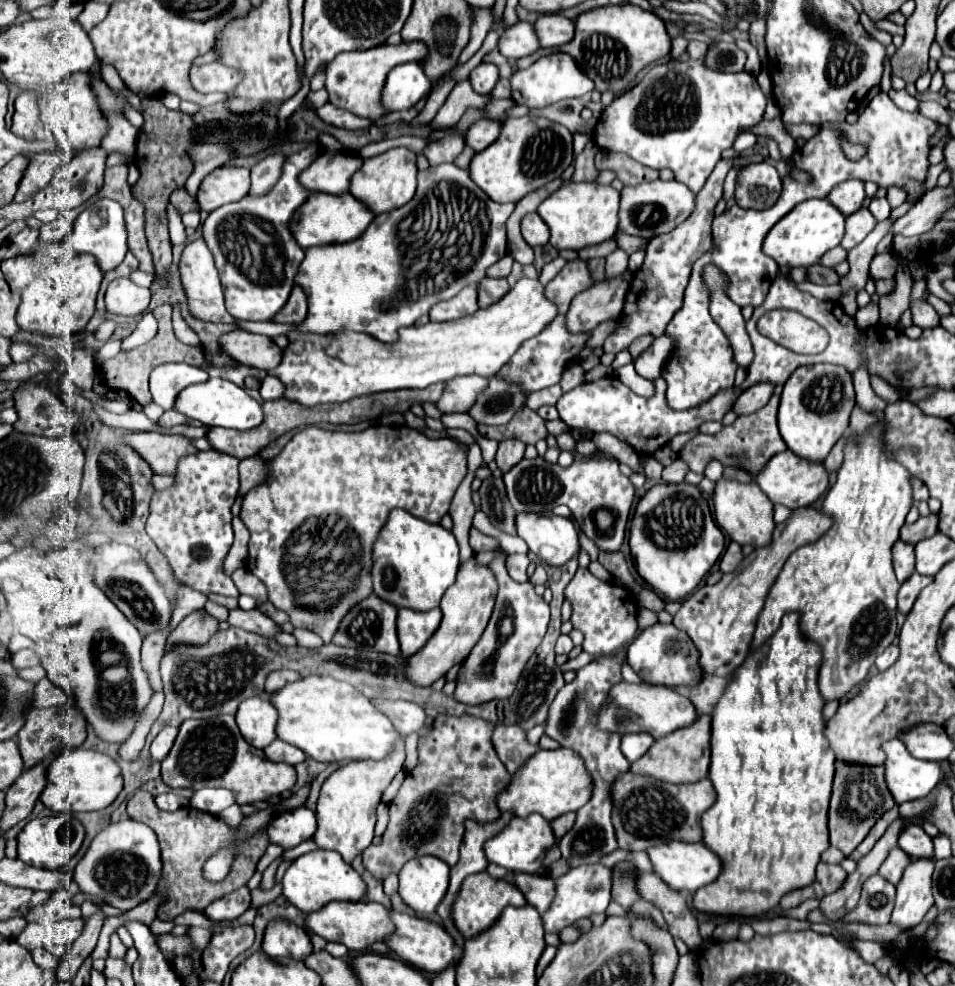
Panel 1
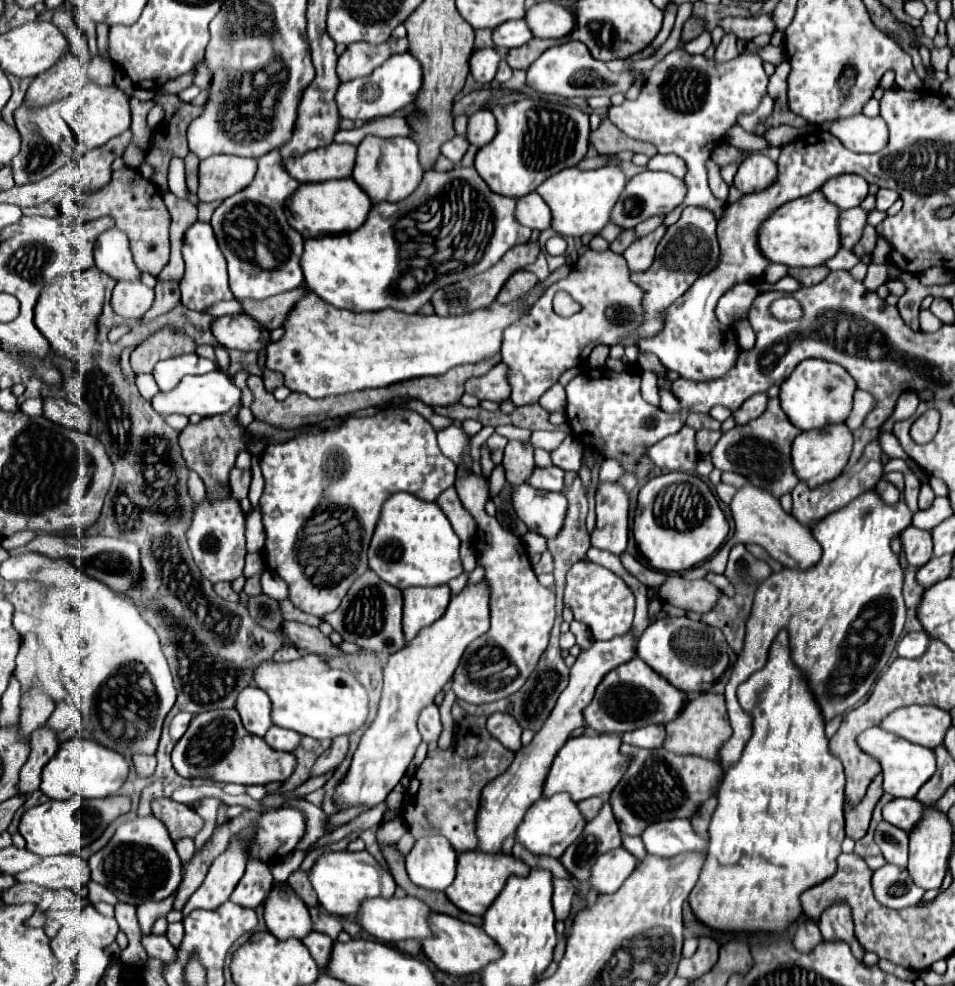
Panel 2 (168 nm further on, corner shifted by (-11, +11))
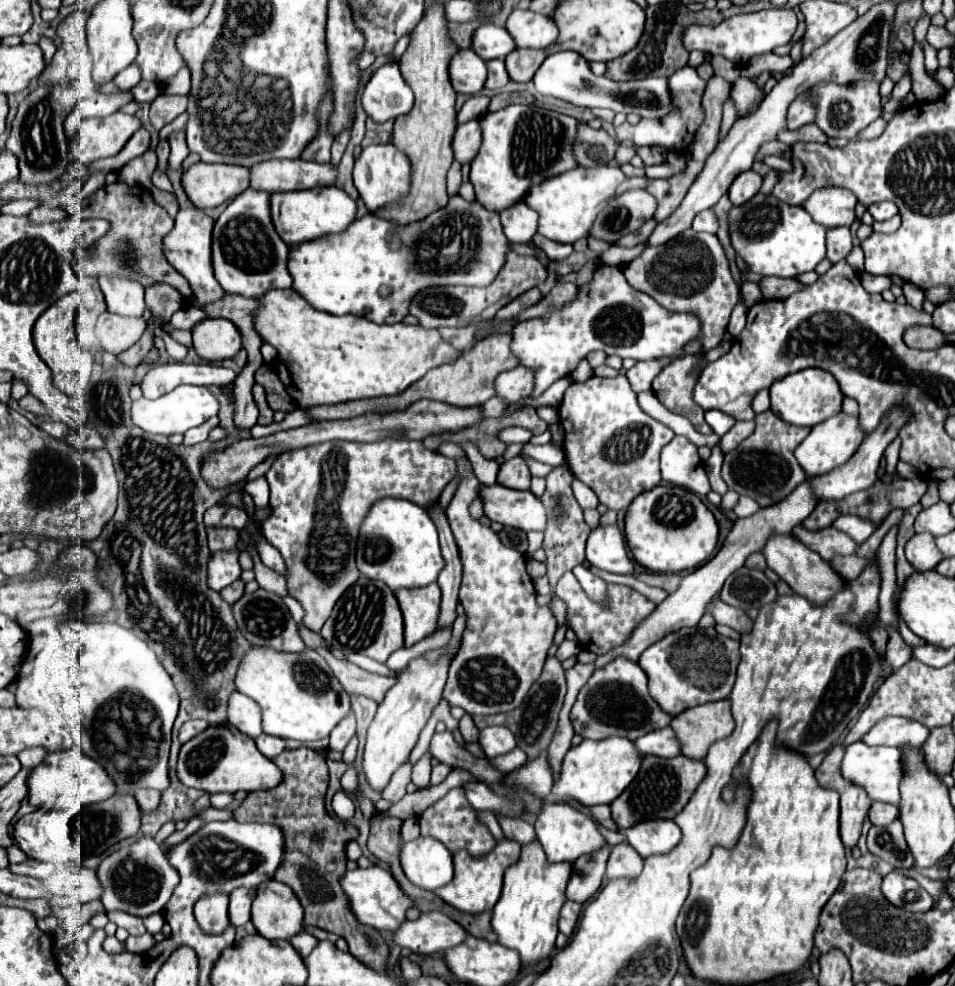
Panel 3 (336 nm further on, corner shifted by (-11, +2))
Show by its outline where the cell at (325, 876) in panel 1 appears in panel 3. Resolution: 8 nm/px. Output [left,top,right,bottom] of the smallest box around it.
[341,867,415,931]

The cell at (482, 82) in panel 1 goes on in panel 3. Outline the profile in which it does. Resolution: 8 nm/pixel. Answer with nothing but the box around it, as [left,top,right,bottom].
[449,49,487,95]

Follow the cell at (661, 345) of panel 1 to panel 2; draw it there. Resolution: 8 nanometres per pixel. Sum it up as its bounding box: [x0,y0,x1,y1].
[641,370,659,406]

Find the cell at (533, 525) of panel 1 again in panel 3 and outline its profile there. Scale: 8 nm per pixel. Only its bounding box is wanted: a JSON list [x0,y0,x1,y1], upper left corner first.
[477,483,547,531]

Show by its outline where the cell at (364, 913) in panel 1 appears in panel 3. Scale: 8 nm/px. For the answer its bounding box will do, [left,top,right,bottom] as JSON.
[395,911,467,955]

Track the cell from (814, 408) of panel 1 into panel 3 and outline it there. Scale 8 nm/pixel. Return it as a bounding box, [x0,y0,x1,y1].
[769,369,843,427]

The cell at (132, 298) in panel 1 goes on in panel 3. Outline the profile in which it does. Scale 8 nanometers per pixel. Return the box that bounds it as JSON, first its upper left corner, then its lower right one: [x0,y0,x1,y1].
[95,311,145,355]

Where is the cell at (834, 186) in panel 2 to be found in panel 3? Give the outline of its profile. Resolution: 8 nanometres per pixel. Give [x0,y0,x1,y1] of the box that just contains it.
[801,187,857,229]

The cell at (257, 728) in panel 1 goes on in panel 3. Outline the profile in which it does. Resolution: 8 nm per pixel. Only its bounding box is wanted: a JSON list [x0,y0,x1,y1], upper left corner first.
[227,691,263,737]

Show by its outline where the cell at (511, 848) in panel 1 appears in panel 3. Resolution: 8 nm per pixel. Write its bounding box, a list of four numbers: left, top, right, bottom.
[535,803,605,863]

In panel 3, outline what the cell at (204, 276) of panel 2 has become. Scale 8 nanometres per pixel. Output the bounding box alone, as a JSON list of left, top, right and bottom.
[163,207,225,305]

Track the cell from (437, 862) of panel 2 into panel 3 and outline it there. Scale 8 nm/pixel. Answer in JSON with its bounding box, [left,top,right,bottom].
[399,837,453,891]

